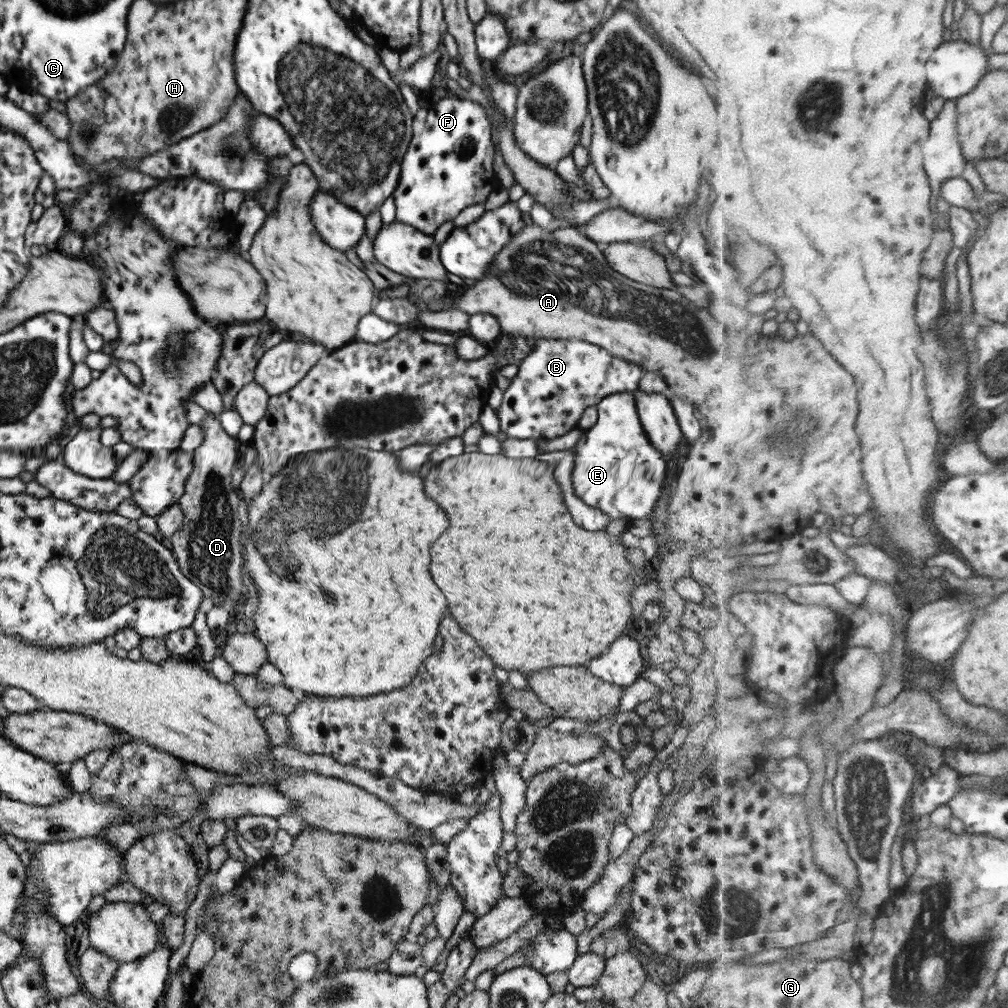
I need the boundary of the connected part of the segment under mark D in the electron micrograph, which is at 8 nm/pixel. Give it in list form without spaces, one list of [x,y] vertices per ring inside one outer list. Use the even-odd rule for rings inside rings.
[[[206,412],[206,417],[197,425],[203,431],[203,442],[192,450],[191,454],[191,472],[185,478],[183,484],[183,494],[179,497],[178,504],[182,512],[182,525],[177,532],[165,539],[169,547],[180,574],[195,583],[202,597],[208,598],[213,606],[221,606],[230,609],[234,602],[245,594],[245,588],[242,585],[240,570],[242,568],[242,548],[239,543],[241,526],[237,518],[237,506],[239,498],[231,489],[230,474],[235,469],[235,438],[225,434],[221,428],[219,420],[215,414]]]

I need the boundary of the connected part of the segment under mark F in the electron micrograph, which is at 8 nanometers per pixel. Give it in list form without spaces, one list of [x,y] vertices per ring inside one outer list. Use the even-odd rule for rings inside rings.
[[[444,97],[427,106],[425,126],[409,140],[401,158],[399,178],[393,194],[397,220],[432,237],[442,222],[452,221],[463,208],[485,202],[490,192],[501,188],[492,170],[494,147],[490,142],[489,122],[478,103],[458,97]]]

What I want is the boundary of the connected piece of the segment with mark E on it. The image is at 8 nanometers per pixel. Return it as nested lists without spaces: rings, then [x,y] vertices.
[[[619,392],[602,398],[596,404],[597,421],[587,429],[580,429],[581,435],[575,442],[575,447],[571,448],[575,452],[571,472],[573,494],[583,504],[607,514],[609,521],[617,520],[617,518],[626,520],[649,518],[653,505],[657,505],[657,499],[661,496],[661,487],[666,476],[665,459],[649,443],[636,410],[633,392]]]

